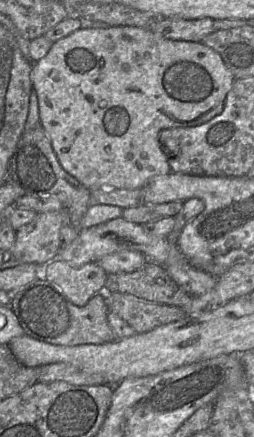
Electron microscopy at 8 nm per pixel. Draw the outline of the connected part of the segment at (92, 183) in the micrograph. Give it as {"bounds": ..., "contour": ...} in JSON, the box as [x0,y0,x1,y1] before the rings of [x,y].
{"bounds":[31,26,235,191],"contour":[[[127,26],[80,28],[53,43],[48,54],[33,63],[31,70],[32,90],[36,92],[39,102],[40,126],[46,131],[63,169],[90,191],[97,189],[142,189],[155,176],[172,172],[168,162],[168,152],[170,153],[168,142],[166,140],[166,143],[161,143],[159,137],[161,131],[175,127],[201,125],[222,113],[226,96],[235,79],[221,55],[202,42],[165,39],[148,28]]]}

